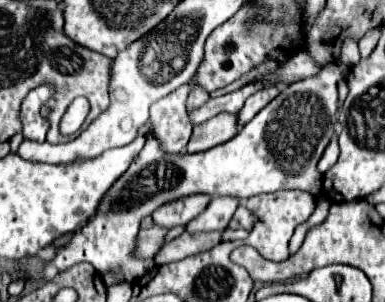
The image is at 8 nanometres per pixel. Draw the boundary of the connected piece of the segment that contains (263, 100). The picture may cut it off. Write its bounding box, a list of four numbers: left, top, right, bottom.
[239,86,281,126]

